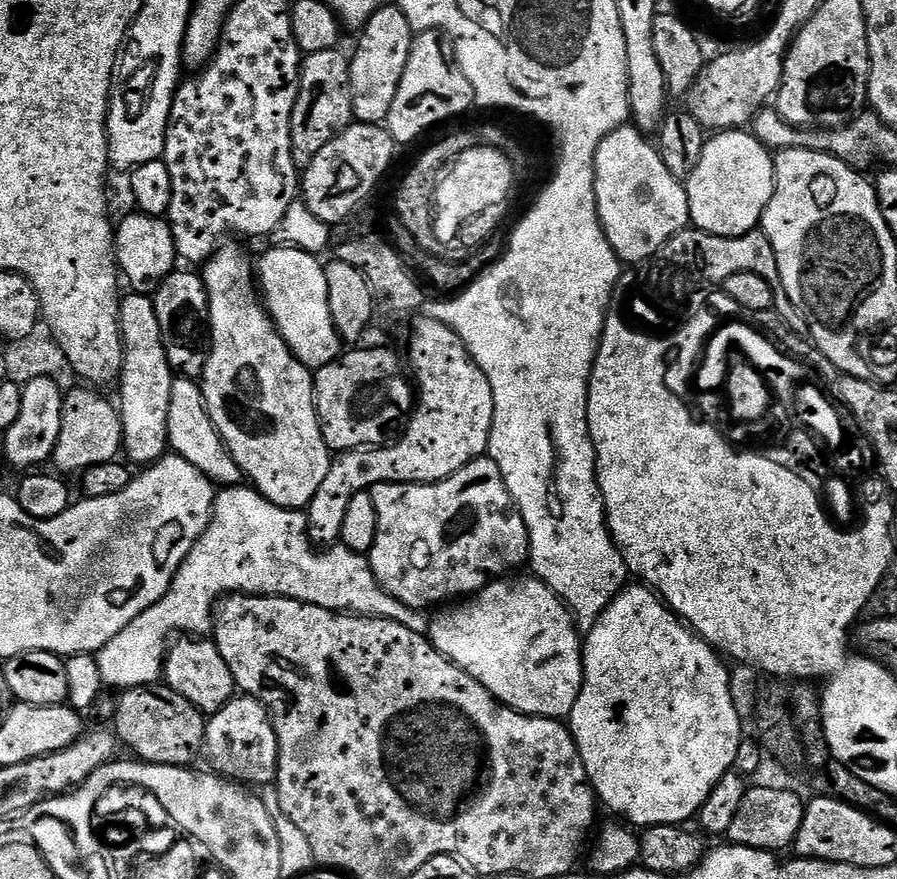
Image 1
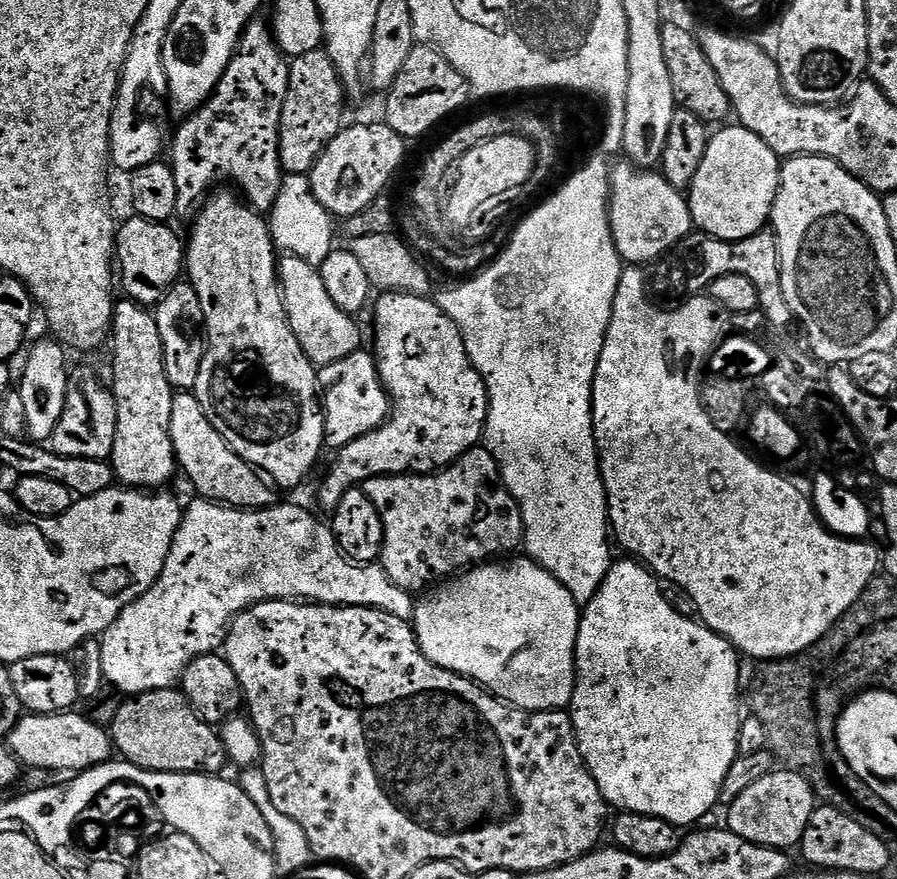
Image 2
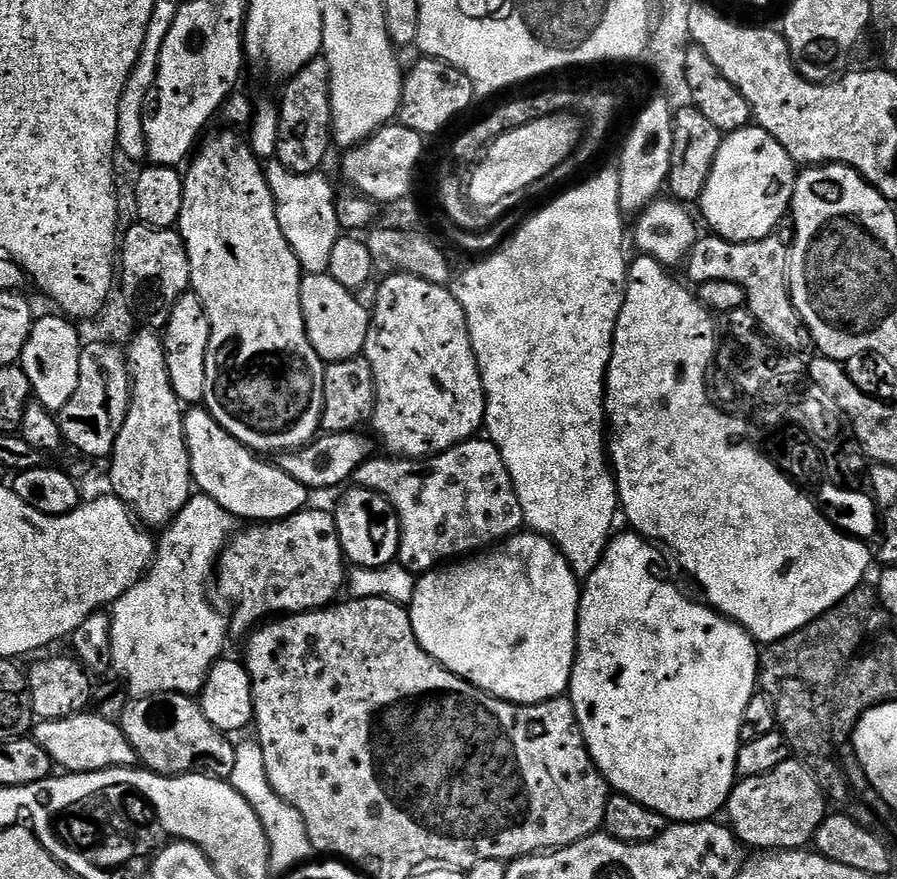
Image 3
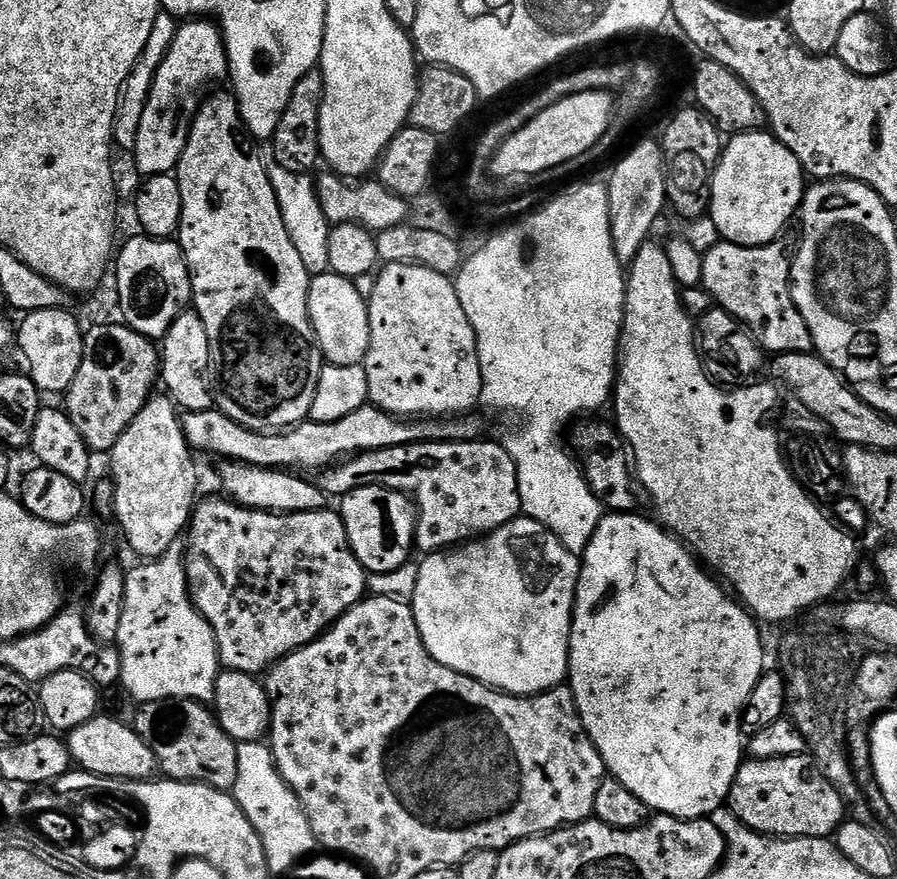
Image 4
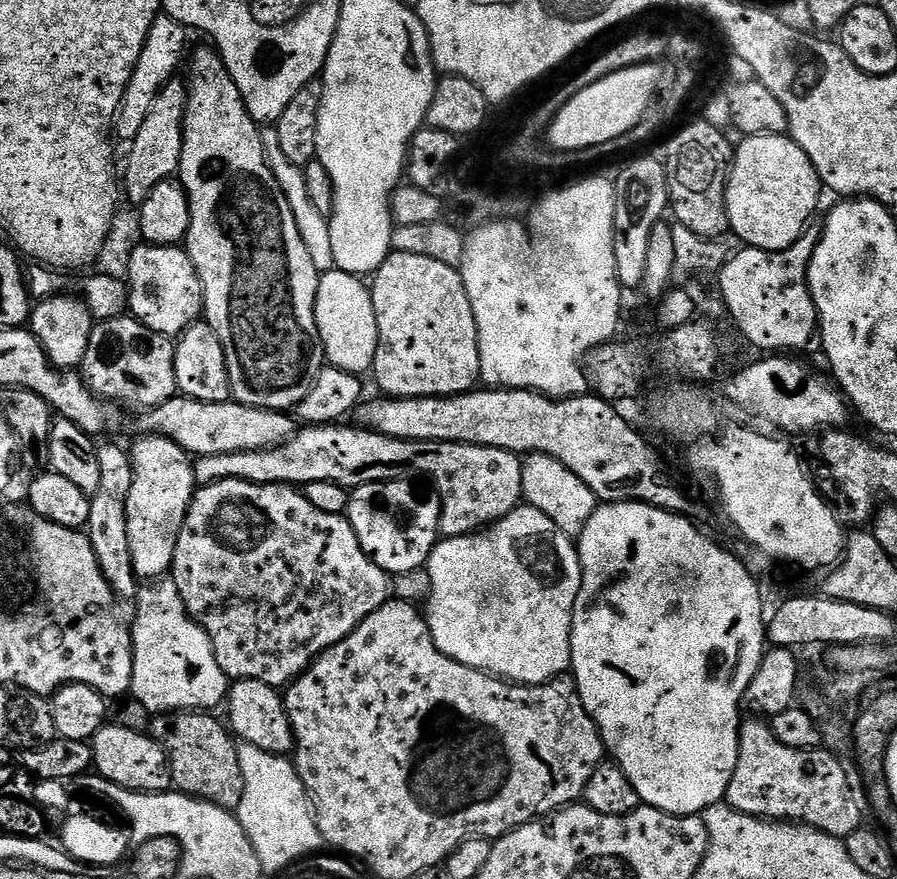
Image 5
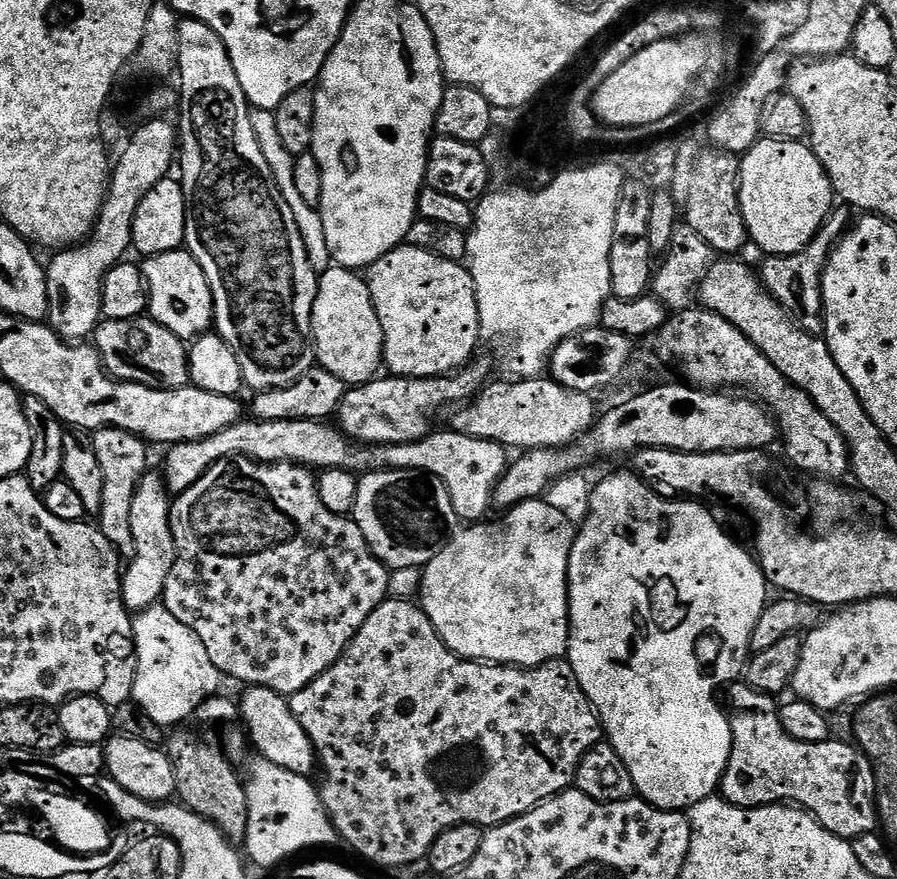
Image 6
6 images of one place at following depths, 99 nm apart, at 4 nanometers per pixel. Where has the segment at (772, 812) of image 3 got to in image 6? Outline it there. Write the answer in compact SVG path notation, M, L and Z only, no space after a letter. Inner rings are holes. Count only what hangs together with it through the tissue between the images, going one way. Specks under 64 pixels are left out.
M747 682L731 685L731 692L732 753L719 787L724 799L743 808L761 808L764 804L781 802L799 806L811 812L823 828L830 830L830 834L841 836L849 842L862 834L877 831L876 769L855 743L843 744L837 738L829 738L817 744L798 742L798 738L790 738L790 734L786 734L780 725L778 704L773 697L750 687Z

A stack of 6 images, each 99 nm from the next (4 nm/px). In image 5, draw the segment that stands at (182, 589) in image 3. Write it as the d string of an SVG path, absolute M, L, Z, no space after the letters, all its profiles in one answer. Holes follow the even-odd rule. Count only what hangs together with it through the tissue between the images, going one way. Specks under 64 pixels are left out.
M157 578L145 583L137 591L134 607L136 607L136 617L130 620L134 654L134 674L130 692L138 702L142 702L152 714L178 712L185 707L184 700L196 700L200 692L224 694L229 691L228 675L224 673L222 666L218 666L214 658L214 646L206 630L202 630L202 626L188 615L186 606L178 594L178 586L171 578Z

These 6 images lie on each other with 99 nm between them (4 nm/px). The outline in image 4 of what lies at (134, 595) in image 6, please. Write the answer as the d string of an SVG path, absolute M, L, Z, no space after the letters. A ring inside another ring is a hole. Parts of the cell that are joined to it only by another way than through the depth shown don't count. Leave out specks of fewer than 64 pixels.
M167 394L153 395L151 400L146 402L146 406L142 406L142 410L134 418L134 422L130 422L130 426L118 438L118 442L112 447L110 459L112 459L111 479L116 485L116 503L114 505L114 513L116 512L116 520L120 523L120 528L124 531L124 536L128 539L128 544L134 551L140 555L140 558L155 558L161 556L166 550L170 550L170 546L177 543L185 535L186 529L189 527L193 511L198 503L198 495L196 496L196 464L192 461L194 457L193 449L190 447L188 440L184 437L184 426L182 423L181 413L175 404L172 403L172 397Z

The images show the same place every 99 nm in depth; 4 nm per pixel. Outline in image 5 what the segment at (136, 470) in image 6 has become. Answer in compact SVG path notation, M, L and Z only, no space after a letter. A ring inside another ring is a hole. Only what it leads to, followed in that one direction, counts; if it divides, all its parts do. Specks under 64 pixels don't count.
M101 443L96 453L102 478L99 479L95 492L90 496L92 505L86 525L86 535L90 546L94 546L98 566L106 582L110 582L112 591L121 601L132 602L135 601L138 591L138 577L130 554L130 538L126 534L126 498L130 494L132 485L132 457L116 444Z

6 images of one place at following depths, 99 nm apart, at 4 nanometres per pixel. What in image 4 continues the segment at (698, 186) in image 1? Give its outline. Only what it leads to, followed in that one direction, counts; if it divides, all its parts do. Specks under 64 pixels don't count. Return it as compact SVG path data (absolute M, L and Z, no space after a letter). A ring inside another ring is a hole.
M767 131L732 136L712 174L710 217L729 244L753 248L779 241L792 215L801 211L806 191L804 180L806 173L798 158Z

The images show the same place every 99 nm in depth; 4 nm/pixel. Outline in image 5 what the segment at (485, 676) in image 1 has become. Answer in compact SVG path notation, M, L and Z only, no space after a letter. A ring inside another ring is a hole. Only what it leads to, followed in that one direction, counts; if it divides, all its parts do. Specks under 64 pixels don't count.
M517 506L510 515L502 517L494 524L489 524L481 531L472 532L469 536L450 536L441 539L430 554L426 567L432 587L426 601L428 607L426 619L436 648L442 654L446 654L451 660L462 662L467 668L479 668L481 672L491 672L494 676L517 684L545 684L547 680L553 680L555 676L563 676L571 669L572 611L582 582L580 554L573 537L558 530L558 526L554 526L554 522L550 522L550 518L542 514L542 510L531 506Z

